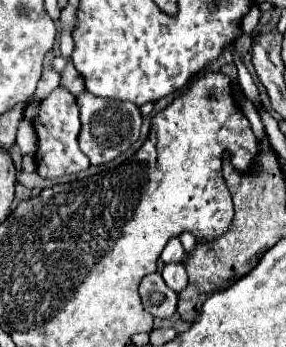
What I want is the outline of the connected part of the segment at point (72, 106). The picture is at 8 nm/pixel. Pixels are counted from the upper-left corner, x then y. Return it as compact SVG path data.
M58 87L46 97L40 105L40 115L34 119L34 129L38 135L38 155L36 159L36 173L42 179L58 179L64 175L80 173L90 167L90 161L86 155L82 155L78 147L78 131L80 131L80 111L76 105L76 99L64 89Z

